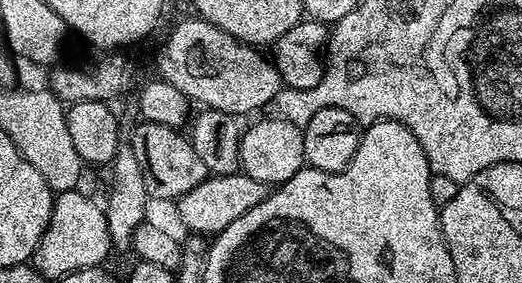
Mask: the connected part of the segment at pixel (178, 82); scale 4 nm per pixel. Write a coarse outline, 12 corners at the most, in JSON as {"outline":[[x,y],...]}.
{"outline":[[183,19],[158,78],[244,117],[284,90],[270,58],[208,19]]}

